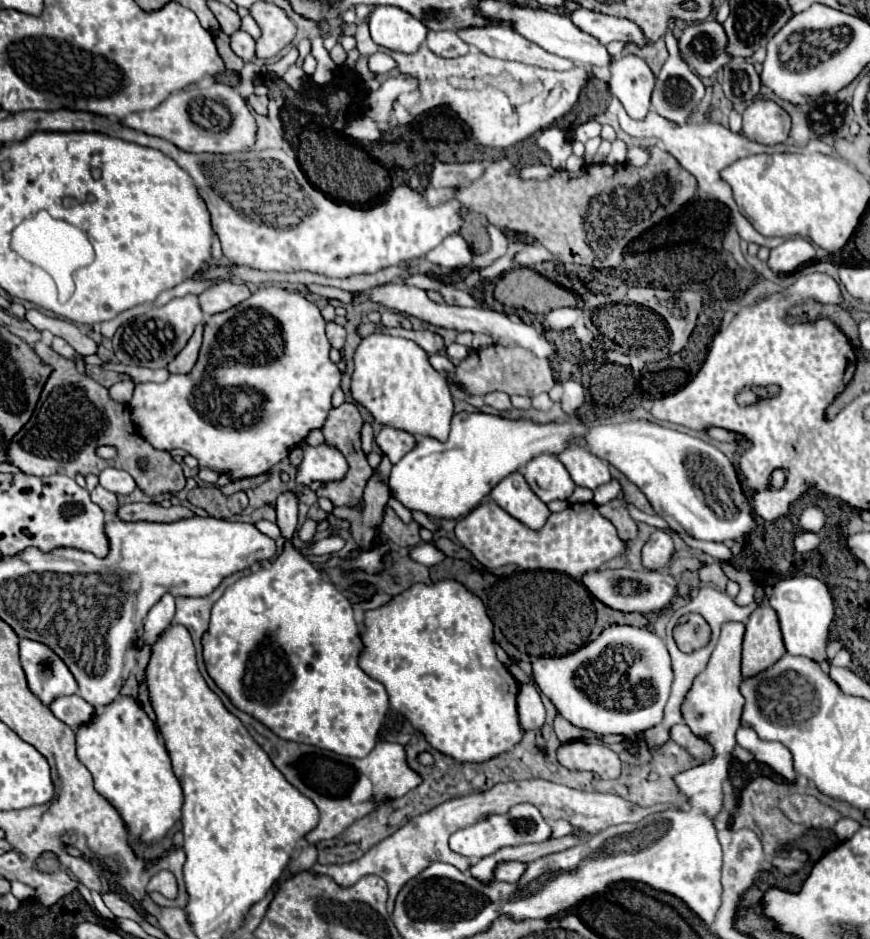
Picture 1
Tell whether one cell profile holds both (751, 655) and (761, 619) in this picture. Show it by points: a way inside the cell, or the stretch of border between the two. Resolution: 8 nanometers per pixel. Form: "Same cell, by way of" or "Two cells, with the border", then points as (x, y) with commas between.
Same cell, by way of (771, 643)

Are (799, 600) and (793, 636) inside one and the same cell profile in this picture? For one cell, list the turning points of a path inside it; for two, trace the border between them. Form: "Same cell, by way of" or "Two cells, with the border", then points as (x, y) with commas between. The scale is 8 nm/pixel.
Same cell, by way of (801, 621)

